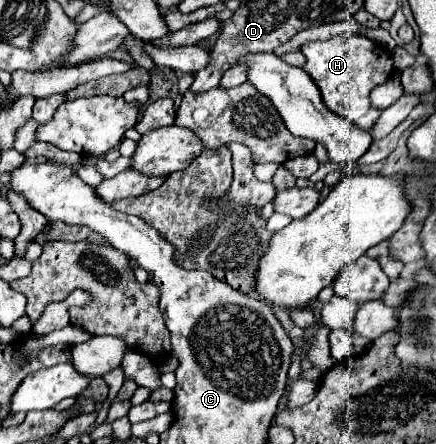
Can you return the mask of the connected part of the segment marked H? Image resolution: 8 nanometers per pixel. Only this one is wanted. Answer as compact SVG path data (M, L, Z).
M351 32L339 34L331 40L309 42L301 48L301 52L307 56L307 64L303 70L317 84L325 106L331 112L349 120L351 124L357 124L361 130L371 130L375 126L375 120L381 116L381 110L371 106L369 94L375 86L389 80L393 72L391 54L383 46L371 42L369 38Z

